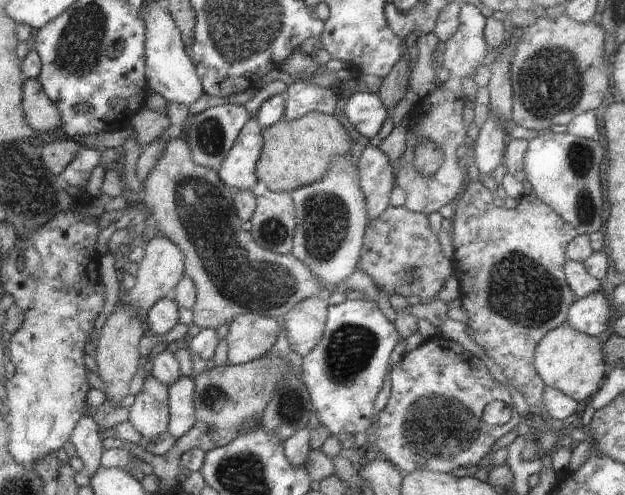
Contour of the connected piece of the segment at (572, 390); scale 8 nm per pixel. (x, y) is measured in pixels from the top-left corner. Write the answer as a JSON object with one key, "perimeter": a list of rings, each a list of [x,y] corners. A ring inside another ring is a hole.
{"perimeter":[[[567,322],[551,329],[539,341],[534,352],[534,368],[547,387],[552,386],[560,390],[577,403],[589,401],[589,398],[599,390],[597,388],[599,380],[606,376],[608,371],[602,344],[597,337],[583,334]]]}

